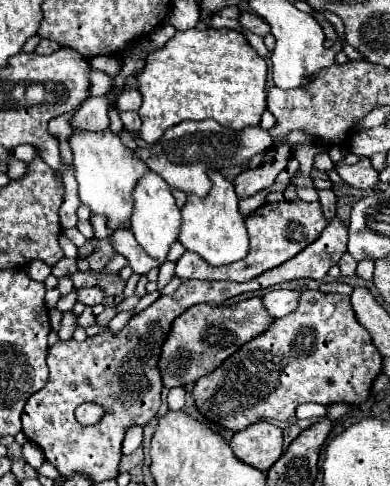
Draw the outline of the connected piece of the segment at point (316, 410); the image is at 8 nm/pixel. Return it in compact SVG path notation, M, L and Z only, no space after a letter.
M305 403L297 407L297 419L323 419L327 414L327 407L317 403Z

